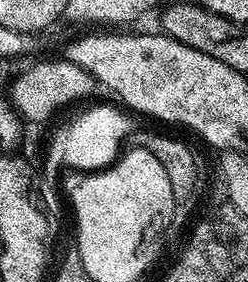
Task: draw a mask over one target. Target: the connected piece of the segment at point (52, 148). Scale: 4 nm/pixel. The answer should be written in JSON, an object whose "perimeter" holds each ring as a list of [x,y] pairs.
{"perimeter":[[[96,105],[60,124],[52,133],[44,159],[45,178],[56,174],[64,165],[85,173],[99,171],[117,160],[121,145],[134,129],[133,120],[119,106]]]}

